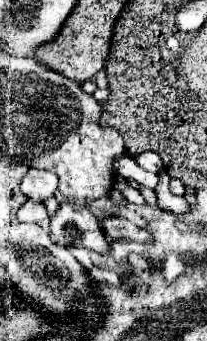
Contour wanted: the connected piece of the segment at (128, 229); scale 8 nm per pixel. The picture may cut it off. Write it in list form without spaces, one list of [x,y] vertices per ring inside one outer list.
[[[106,214],[104,218],[100,218],[100,226],[102,226],[102,232],[104,232],[104,236],[108,240],[126,238],[126,240],[136,240],[140,244],[150,244],[152,242],[150,232],[144,232],[136,224],[128,222],[124,216],[110,216],[110,214]]]

